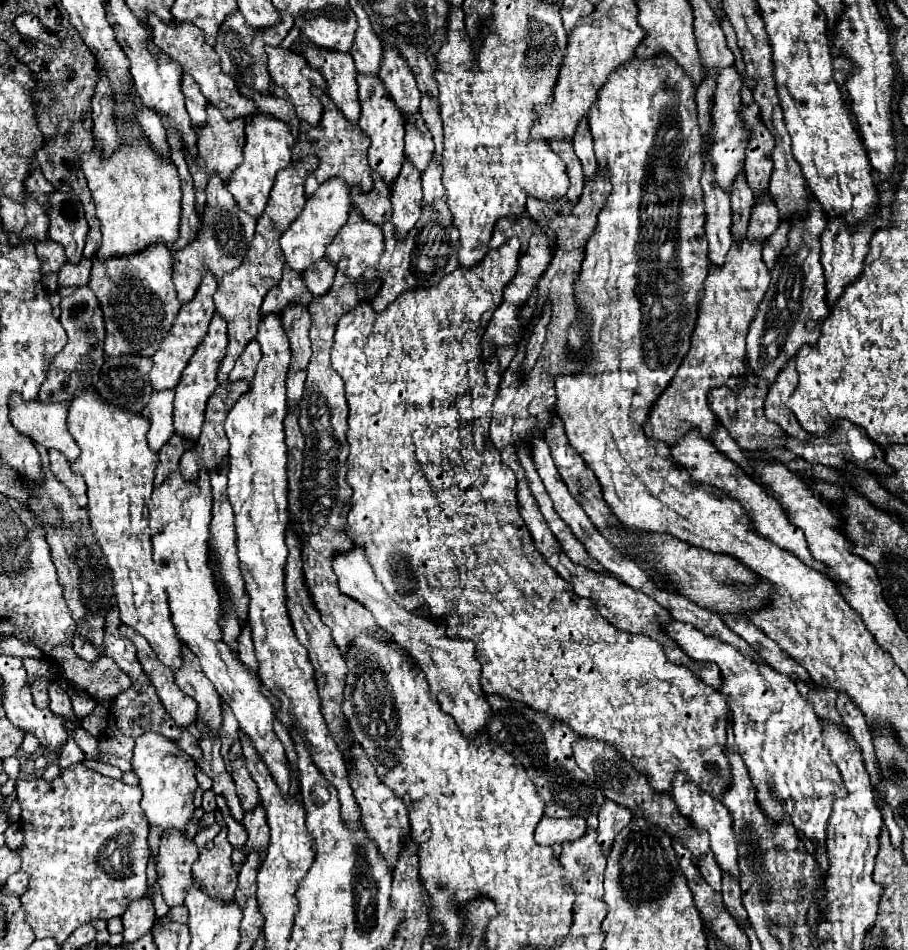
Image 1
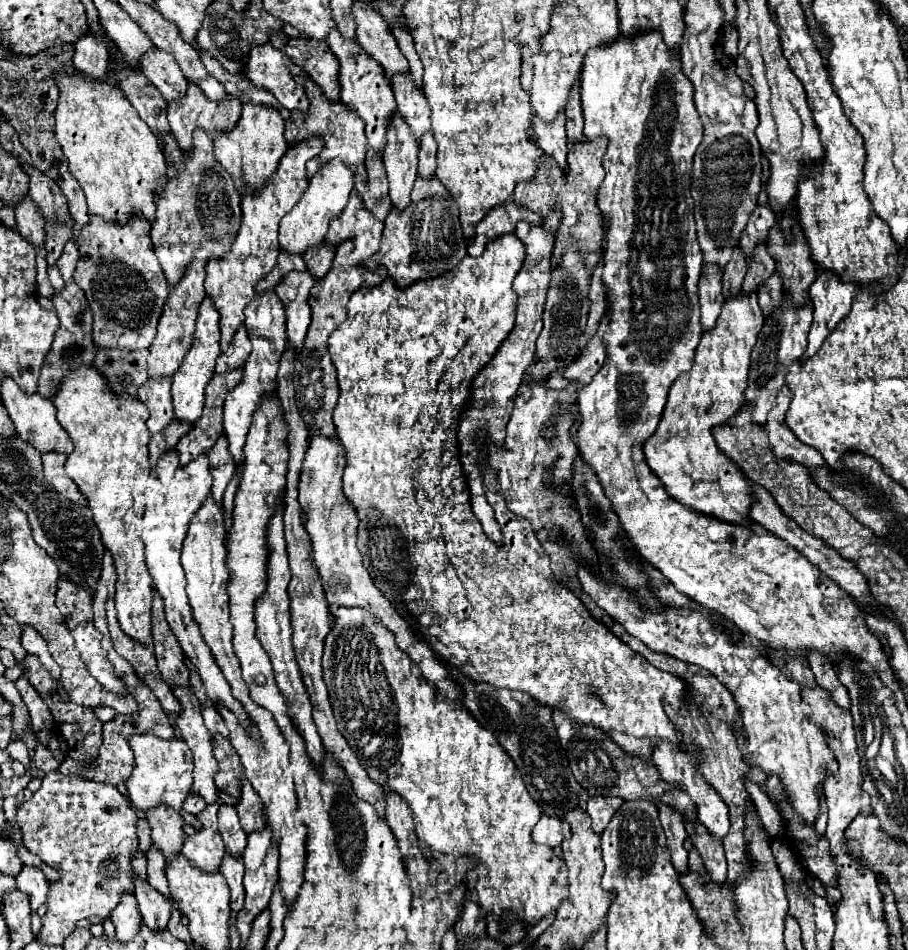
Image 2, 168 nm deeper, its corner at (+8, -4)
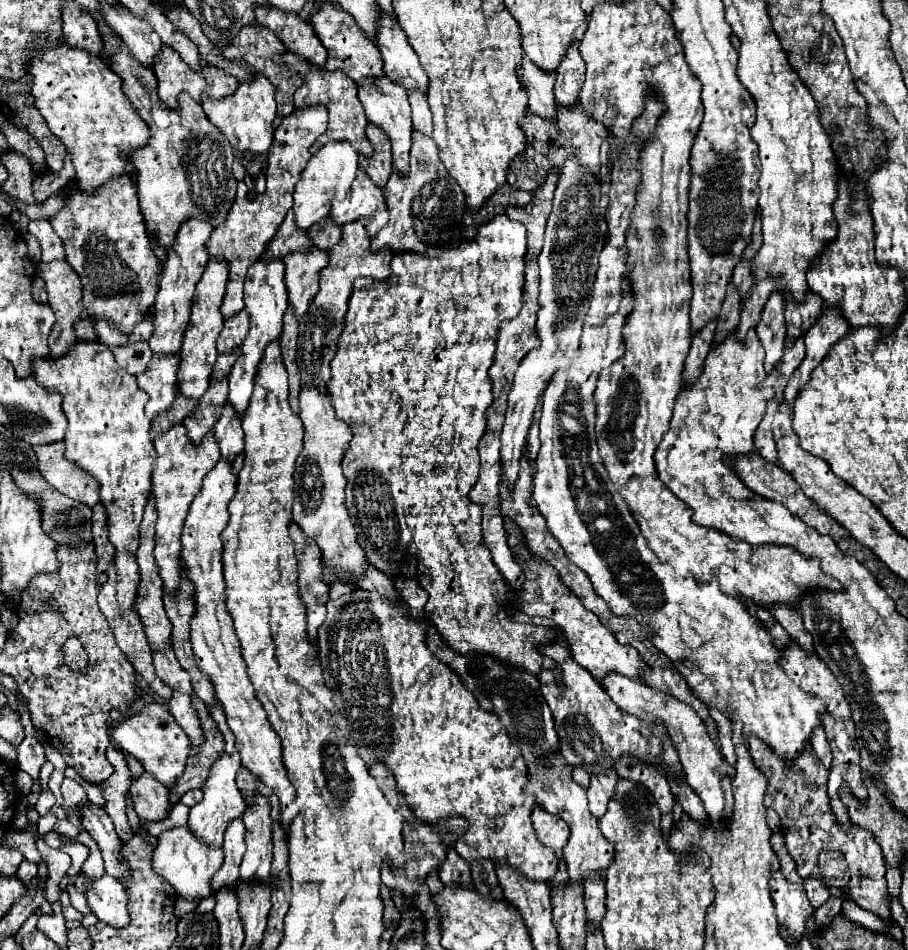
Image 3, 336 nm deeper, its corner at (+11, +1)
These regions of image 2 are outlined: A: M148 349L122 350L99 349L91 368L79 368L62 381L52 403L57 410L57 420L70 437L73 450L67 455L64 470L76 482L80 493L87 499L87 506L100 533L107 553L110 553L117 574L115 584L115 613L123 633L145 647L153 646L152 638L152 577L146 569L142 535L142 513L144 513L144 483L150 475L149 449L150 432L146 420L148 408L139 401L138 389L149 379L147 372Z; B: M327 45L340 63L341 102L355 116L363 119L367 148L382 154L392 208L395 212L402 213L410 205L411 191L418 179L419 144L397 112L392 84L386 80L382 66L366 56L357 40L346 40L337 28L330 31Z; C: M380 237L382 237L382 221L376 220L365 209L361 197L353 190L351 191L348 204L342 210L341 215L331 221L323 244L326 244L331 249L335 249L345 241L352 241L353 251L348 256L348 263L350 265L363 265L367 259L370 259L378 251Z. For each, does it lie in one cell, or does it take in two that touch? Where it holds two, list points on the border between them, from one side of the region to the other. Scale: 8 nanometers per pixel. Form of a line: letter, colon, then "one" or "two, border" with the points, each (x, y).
A: two, border (91, 367), (102, 377), (106, 387), (115, 395), (126, 394), (136, 398)
B: two, border (397, 112), (389, 125), (382, 152)
C: one

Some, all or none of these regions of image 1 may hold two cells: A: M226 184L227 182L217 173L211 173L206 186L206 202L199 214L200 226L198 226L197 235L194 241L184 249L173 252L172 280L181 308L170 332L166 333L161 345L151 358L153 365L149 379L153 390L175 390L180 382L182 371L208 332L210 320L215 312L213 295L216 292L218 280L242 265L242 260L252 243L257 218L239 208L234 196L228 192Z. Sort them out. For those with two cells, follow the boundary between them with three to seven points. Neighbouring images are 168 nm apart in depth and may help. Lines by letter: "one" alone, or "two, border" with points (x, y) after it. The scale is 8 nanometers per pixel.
A: two, border (217, 280), (212, 275), (207, 274), (200, 281), (193, 297), (187, 303), (181, 304)

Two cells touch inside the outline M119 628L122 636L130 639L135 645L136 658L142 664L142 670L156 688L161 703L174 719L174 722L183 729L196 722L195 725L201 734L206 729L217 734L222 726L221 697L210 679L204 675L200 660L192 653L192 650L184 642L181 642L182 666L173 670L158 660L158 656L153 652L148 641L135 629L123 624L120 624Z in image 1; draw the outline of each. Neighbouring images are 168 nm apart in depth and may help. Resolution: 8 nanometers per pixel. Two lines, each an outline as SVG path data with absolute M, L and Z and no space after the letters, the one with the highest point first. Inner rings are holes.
M120 624L120 633L130 639L136 647L136 658L142 664L142 670L156 688L158 697L174 722L181 728L197 721L197 704L184 694L175 683L173 669L162 664L153 652L150 644L135 629Z
M181 642L182 666L174 668L174 679L178 688L197 704L195 725L201 734L204 730L218 733L222 726L221 697L210 679L204 675L198 657Z

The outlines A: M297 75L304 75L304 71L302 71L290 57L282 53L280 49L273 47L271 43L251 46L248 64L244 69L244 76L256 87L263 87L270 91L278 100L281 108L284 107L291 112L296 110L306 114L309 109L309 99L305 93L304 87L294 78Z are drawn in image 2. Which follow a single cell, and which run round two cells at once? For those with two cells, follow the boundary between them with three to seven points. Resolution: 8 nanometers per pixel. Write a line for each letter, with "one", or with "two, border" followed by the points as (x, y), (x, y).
A: one

